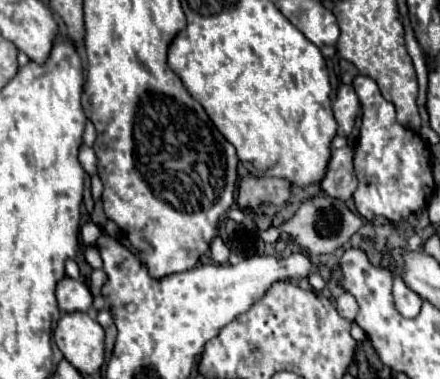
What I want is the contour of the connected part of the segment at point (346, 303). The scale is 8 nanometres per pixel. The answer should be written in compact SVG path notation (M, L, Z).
M342 293L338 299L336 299L336 311L348 319L348 321L354 321L356 313L358 313L358 303L356 299L350 295L350 293Z

